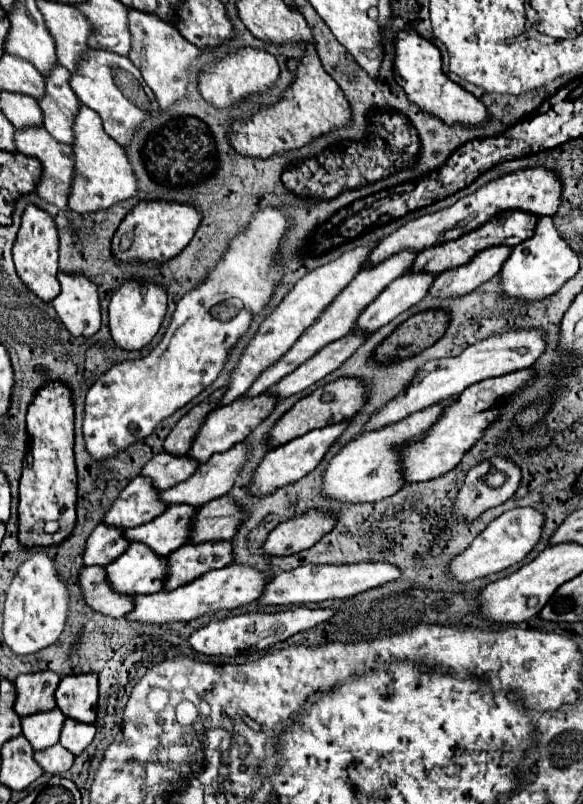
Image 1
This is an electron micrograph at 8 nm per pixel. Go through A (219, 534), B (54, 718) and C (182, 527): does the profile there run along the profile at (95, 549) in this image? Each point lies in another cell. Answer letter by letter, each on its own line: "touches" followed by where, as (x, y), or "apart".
A: apart
B: apart
C: touches (123, 536)

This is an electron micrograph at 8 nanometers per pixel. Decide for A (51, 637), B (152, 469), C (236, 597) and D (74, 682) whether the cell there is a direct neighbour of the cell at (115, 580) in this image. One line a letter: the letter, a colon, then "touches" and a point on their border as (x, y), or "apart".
A: apart
B: apart
C: touches (147, 593)
D: apart

